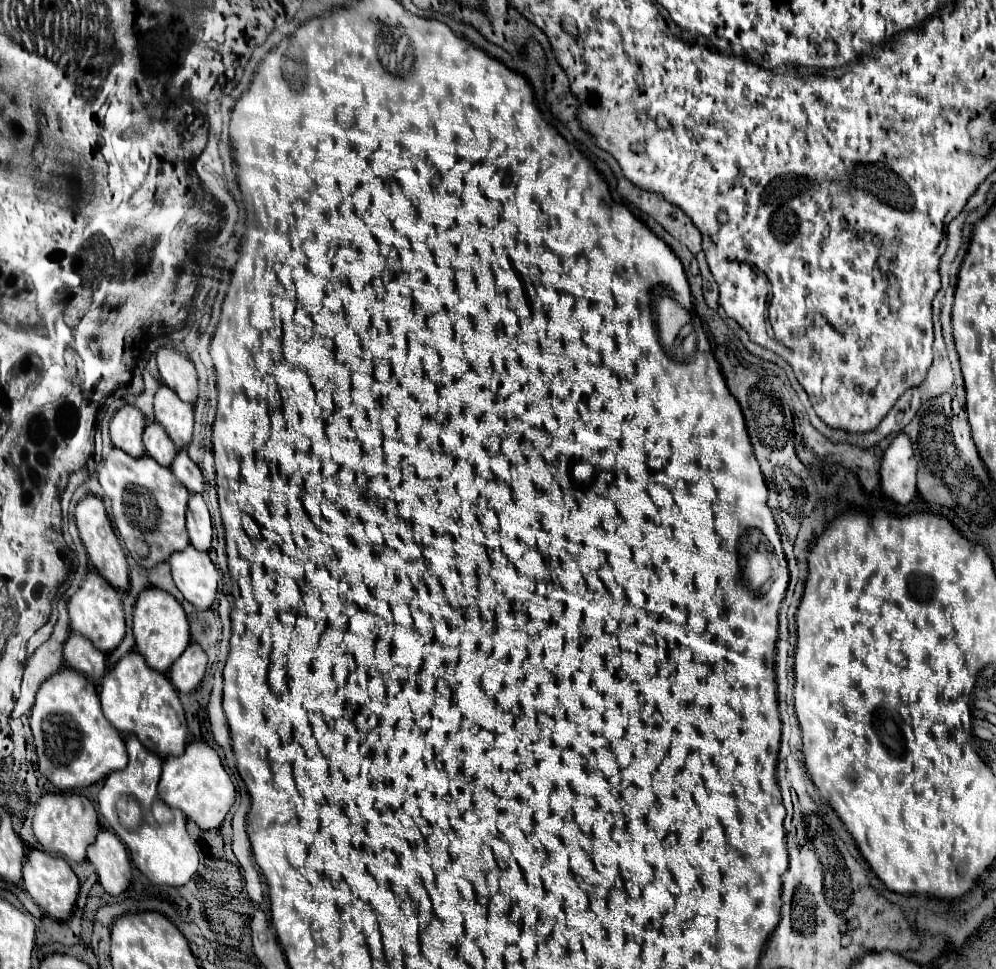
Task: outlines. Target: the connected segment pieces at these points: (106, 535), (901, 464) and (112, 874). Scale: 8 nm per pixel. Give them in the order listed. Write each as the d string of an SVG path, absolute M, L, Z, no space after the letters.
M87 495L79 505L77 505L77 511L75 511L75 521L77 521L77 529L79 529L79 535L81 535L81 541L87 549L87 555L91 559L91 563L95 565L97 573L107 579L111 583L111 587L119 589L119 591L127 591L129 589L129 565L127 565L127 557L119 545L119 539L111 527L111 521L107 517L107 511L105 511L105 505L99 497L95 495Z
M899 433L885 449L879 479L885 497L893 499L899 505L909 503L917 495L917 459L905 433Z
M101 829L97 841L87 849L87 859L99 875L99 883L109 895L121 895L131 883L131 859L127 847L113 831Z

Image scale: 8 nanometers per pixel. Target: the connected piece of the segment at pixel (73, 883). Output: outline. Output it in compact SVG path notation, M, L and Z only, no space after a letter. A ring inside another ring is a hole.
M33 849L29 851L23 865L23 889L33 897L33 901L47 917L55 921L67 921L79 895L79 879L63 857L53 857Z

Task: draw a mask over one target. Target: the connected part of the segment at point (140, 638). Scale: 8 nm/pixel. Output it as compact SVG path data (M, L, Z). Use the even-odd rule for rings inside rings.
M145 589L133 609L133 635L135 635L135 649L139 655L145 657L145 663L153 667L155 671L167 673L171 663L185 651L185 647L191 643L189 637L189 623L185 617L183 607L179 601L161 591L161 589Z

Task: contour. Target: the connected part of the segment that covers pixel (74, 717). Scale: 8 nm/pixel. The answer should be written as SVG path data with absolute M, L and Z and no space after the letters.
M65 667L59 673L51 675L37 691L35 705L31 711L31 731L39 757L39 771L57 787L57 789L81 789L105 779L113 771L127 767L127 751L119 731L105 719L99 703L99 693L93 693L93 681L85 675Z

